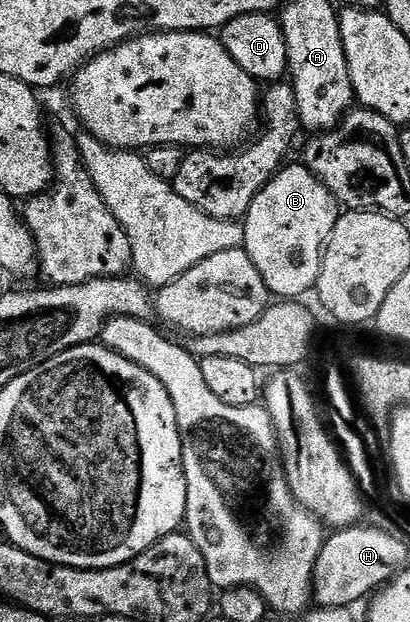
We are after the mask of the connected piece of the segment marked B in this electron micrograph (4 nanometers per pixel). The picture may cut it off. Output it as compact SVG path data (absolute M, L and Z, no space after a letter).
M302 162L288 163L253 198L243 217L243 247L261 270L268 293L275 298L303 298L319 281L323 250L341 215L335 195Z

